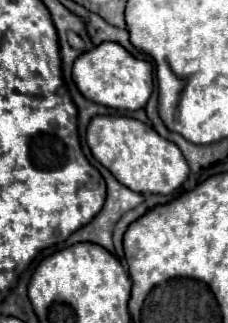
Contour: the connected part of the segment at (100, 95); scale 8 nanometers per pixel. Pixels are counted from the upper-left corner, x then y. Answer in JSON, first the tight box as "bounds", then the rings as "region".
{"bounds":[72,42,152,110],"region":[[[102,42],[100,46],[84,52],[76,58],[72,78],[82,92],[82,96],[90,102],[114,108],[114,110],[140,110],[146,106],[152,94],[152,66],[146,60],[134,58],[116,42]]]}

